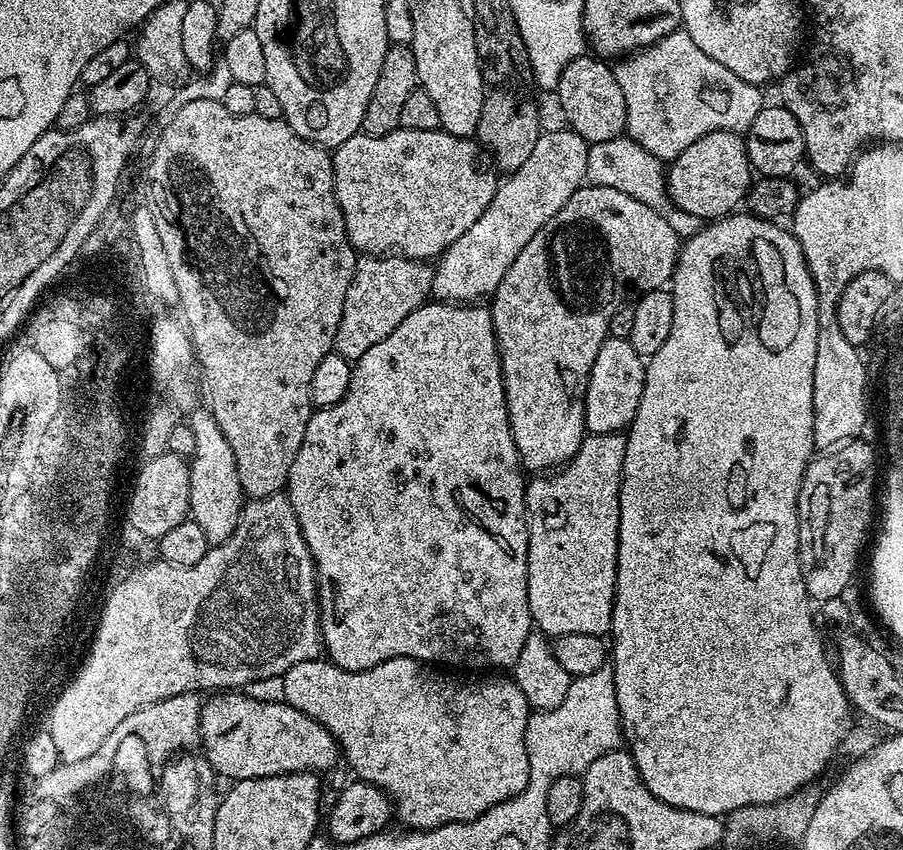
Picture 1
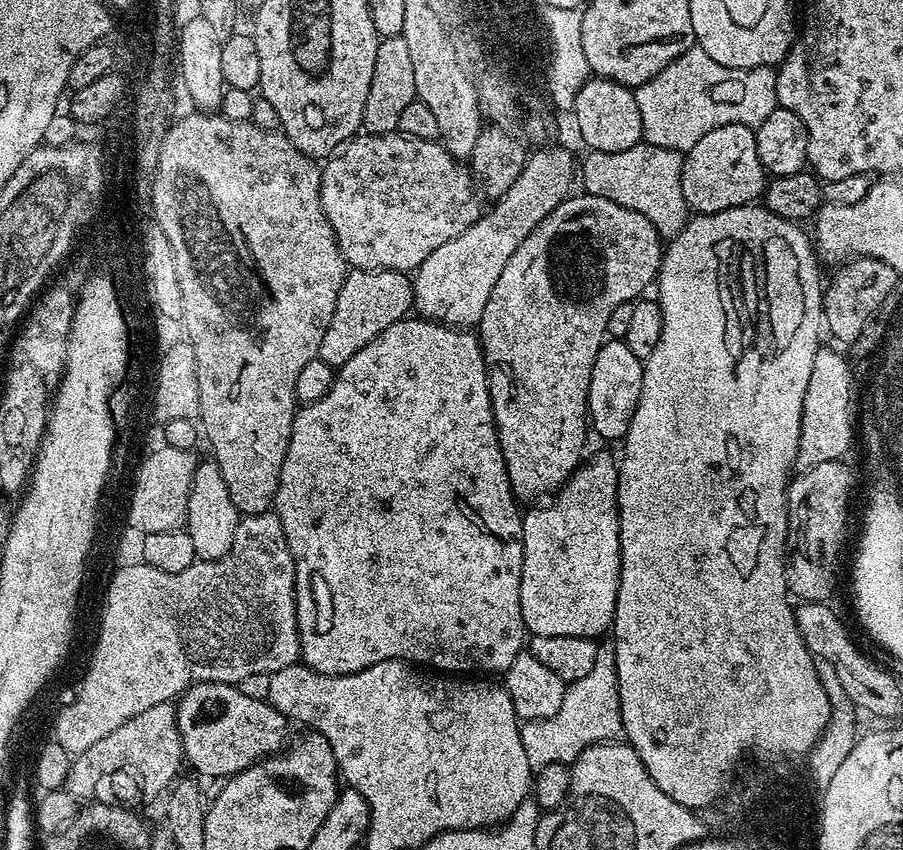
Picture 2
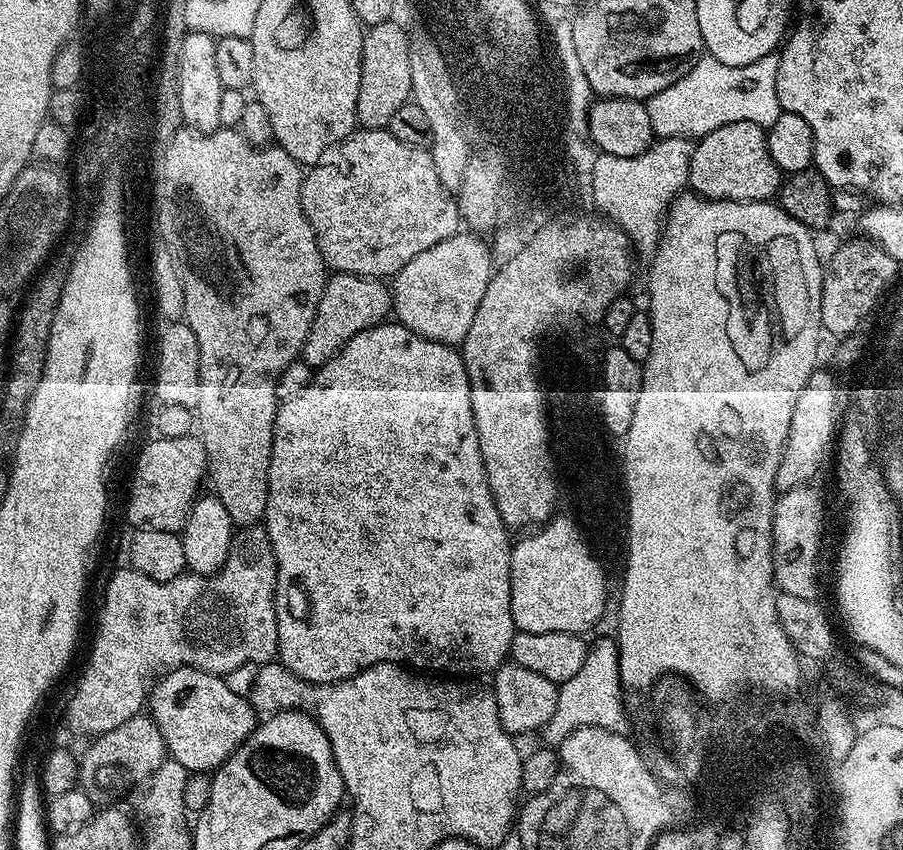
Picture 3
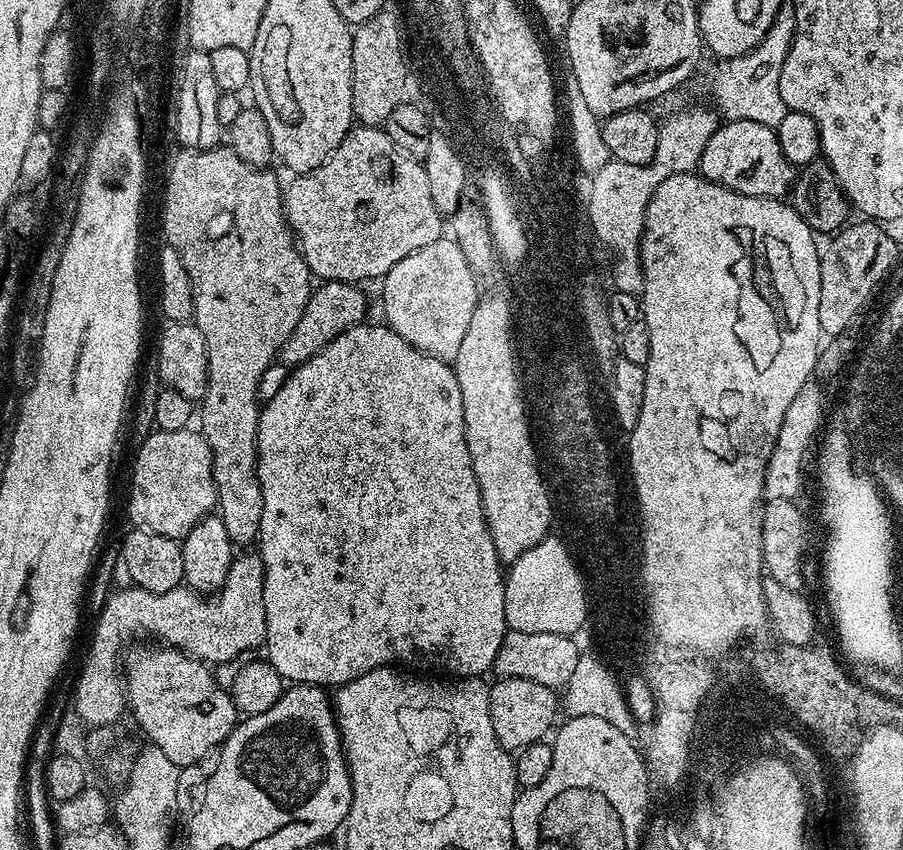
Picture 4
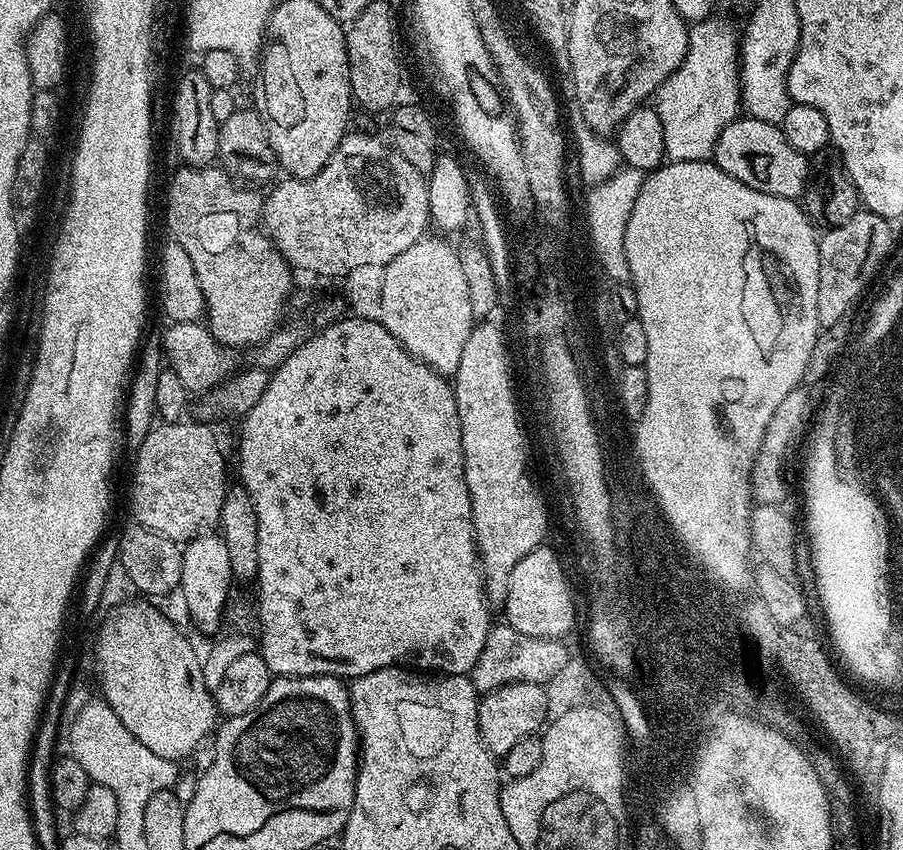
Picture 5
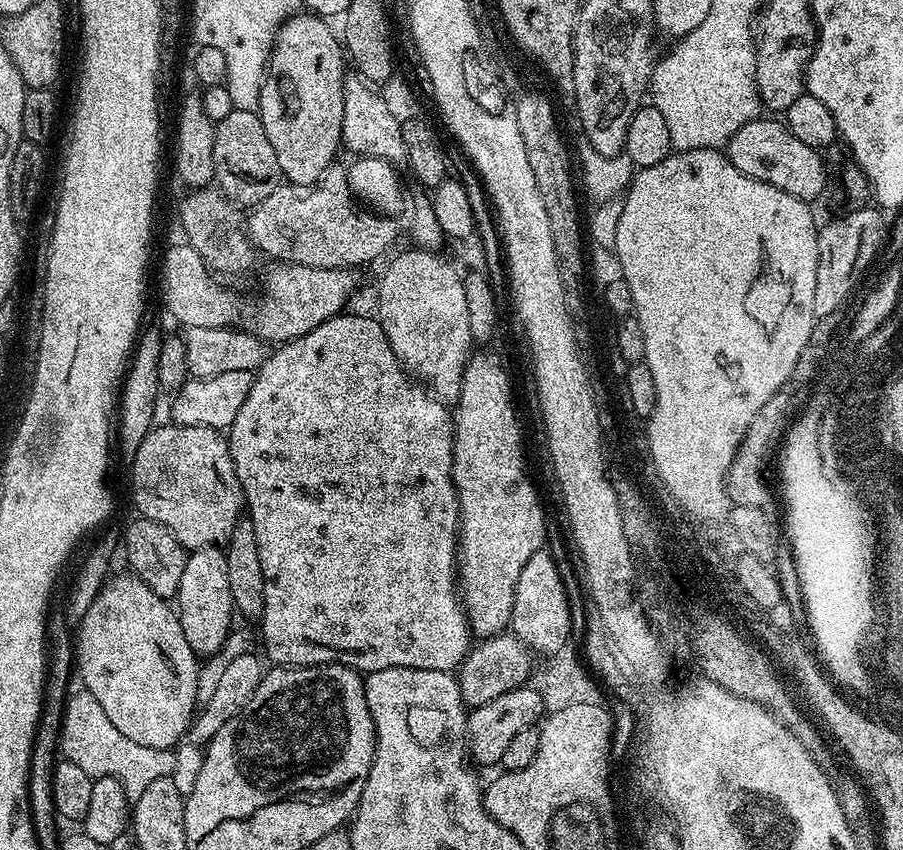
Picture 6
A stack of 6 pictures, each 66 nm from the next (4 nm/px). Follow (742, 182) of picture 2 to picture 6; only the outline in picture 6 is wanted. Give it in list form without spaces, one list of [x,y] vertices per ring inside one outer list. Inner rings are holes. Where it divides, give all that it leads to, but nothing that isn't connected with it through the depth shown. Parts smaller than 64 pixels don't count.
[[[761,118],[746,122],[742,130],[738,130],[728,139],[726,155],[742,174],[755,180],[766,182],[770,186],[778,186],[778,190],[786,190],[794,198],[805,202],[813,202],[820,195],[825,195],[829,187],[828,169],[824,157],[817,149],[806,146],[799,138],[790,134],[787,123],[776,118]]]

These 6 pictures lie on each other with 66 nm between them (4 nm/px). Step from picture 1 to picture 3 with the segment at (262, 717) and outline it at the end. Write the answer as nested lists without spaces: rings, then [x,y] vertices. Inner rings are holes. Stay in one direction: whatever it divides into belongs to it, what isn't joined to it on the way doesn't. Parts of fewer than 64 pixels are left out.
[[[174,668],[164,673],[159,682],[153,683],[146,701],[152,720],[164,739],[167,755],[178,761],[189,774],[196,772],[215,773],[232,757],[234,750],[256,728],[258,713],[247,699],[244,700],[228,685],[227,679],[212,672],[203,672],[197,668]]]

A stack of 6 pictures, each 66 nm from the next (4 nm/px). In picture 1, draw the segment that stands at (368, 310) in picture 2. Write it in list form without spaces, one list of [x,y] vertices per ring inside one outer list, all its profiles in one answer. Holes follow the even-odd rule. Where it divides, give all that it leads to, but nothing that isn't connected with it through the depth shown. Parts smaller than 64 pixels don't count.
[[[399,254],[361,255],[350,290],[346,290],[346,306],[342,306],[342,322],[338,322],[334,350],[355,362],[370,350],[370,346],[382,342],[382,338],[390,338],[390,333],[432,296],[433,271],[431,263]]]

